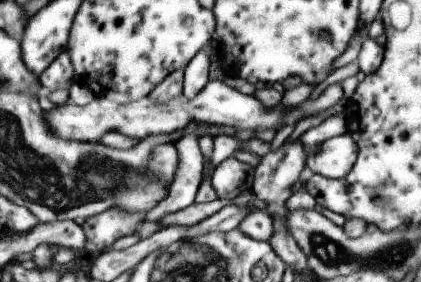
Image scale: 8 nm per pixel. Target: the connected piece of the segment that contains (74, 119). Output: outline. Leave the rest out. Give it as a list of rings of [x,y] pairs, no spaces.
[[[215,80],[209,82],[193,99],[189,99],[183,93],[166,102],[155,101],[147,97],[128,104],[120,104],[107,98],[96,97],[90,104],[79,106],[69,101],[63,105],[55,105],[45,113],[45,121],[55,136],[64,140],[93,142],[94,144],[101,143],[102,137],[109,132],[121,132],[123,135],[143,140],[145,137],[183,130],[191,122],[229,125],[247,134],[255,130],[280,129],[284,125],[296,124],[304,117],[317,115],[337,105],[345,95],[343,91],[345,89],[340,84],[331,84],[315,100],[308,99],[298,108],[285,110],[281,103],[275,109],[268,110],[254,95],[243,95],[237,89],[225,85],[224,82]]]

